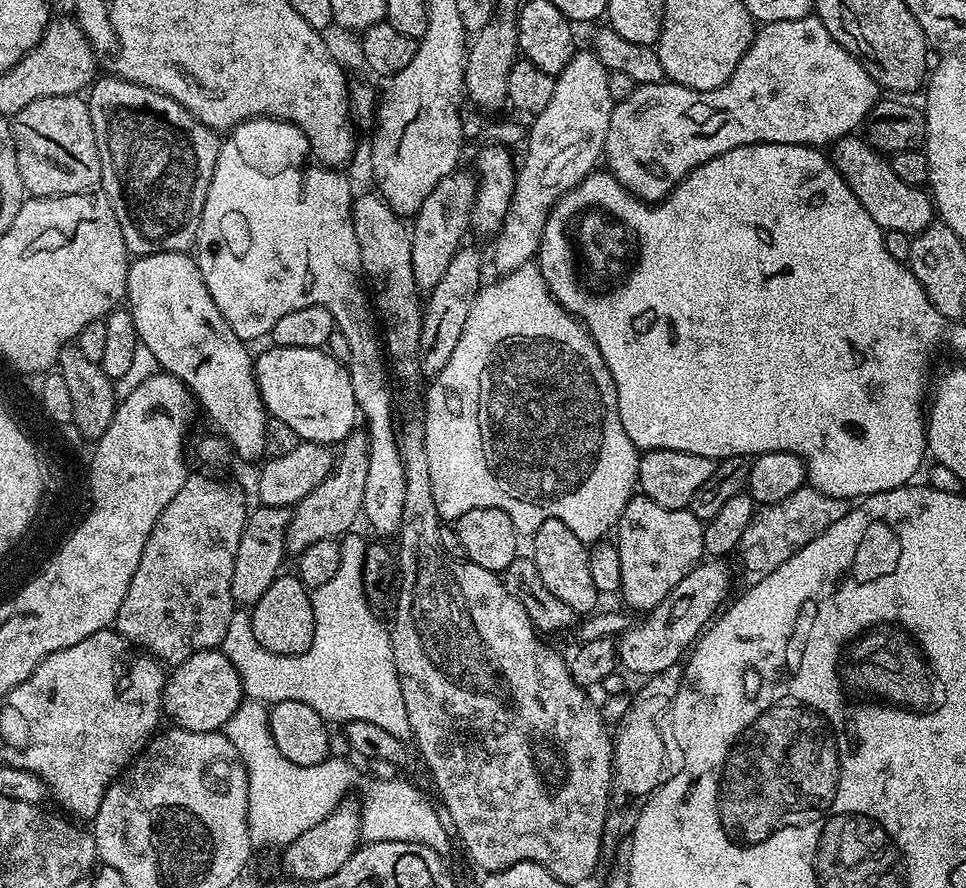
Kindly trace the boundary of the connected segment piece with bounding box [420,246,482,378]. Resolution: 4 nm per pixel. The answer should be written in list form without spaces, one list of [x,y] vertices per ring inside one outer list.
[[[462,246],[456,251],[446,274],[442,274],[442,282],[427,293],[422,308],[424,321],[420,327],[420,370],[428,378],[435,378],[442,366],[450,362],[450,354],[454,354],[454,346],[458,346],[458,338],[462,336],[462,326],[466,326],[466,318],[470,318],[470,306],[474,306],[482,287],[480,256],[468,247]]]

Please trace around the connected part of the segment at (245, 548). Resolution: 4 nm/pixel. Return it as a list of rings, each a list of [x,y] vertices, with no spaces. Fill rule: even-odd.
[[[256,506],[249,511],[248,520],[238,542],[238,554],[234,554],[234,574],[230,578],[233,601],[240,606],[251,606],[270,590],[270,582],[281,575],[286,557],[288,527],[292,521],[292,508],[265,508]]]

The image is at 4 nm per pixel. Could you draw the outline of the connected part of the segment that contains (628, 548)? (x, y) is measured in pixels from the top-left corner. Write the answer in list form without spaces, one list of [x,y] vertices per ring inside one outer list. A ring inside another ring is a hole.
[[[643,494],[633,495],[626,502],[626,510],[622,510],[620,522],[614,529],[614,543],[621,559],[622,576],[619,595],[624,595],[624,600],[629,604],[629,609],[637,608],[640,614],[651,612],[690,570],[705,559],[704,550],[704,524],[688,508],[666,510],[666,506],[658,506],[649,496]]]

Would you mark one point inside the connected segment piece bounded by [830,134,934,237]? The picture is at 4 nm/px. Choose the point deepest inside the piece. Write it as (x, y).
(895, 205)

